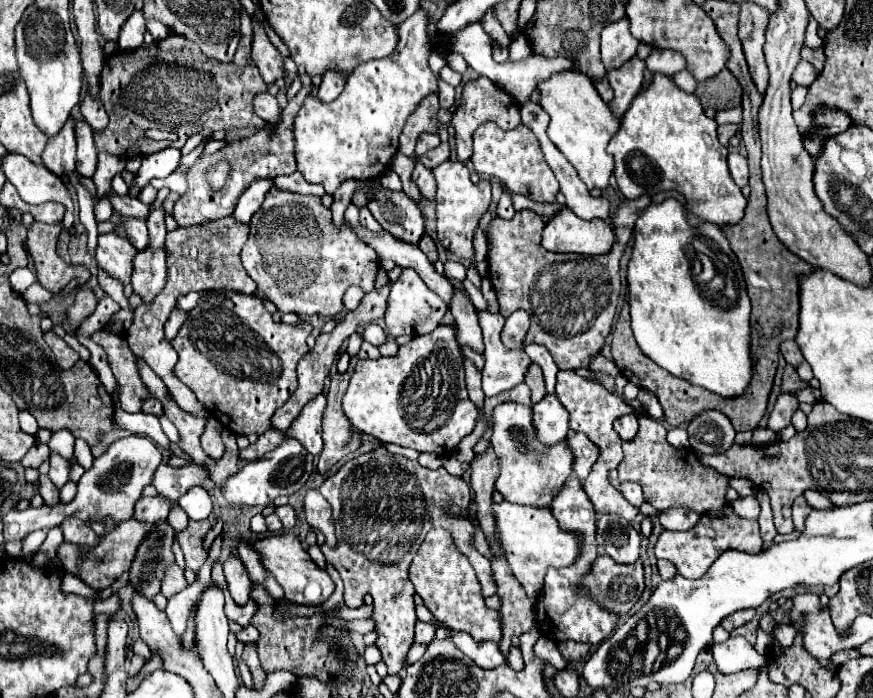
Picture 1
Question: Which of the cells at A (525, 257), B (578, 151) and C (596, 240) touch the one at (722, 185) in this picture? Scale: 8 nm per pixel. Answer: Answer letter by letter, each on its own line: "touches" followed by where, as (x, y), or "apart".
A: touches (637, 197)
B: touches (607, 146)
C: apart

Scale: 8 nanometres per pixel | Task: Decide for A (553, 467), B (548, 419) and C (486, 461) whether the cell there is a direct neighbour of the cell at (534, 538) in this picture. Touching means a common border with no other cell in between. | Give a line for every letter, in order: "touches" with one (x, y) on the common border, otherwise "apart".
A: touches (526, 506)
B: apart
C: touches (491, 517)

